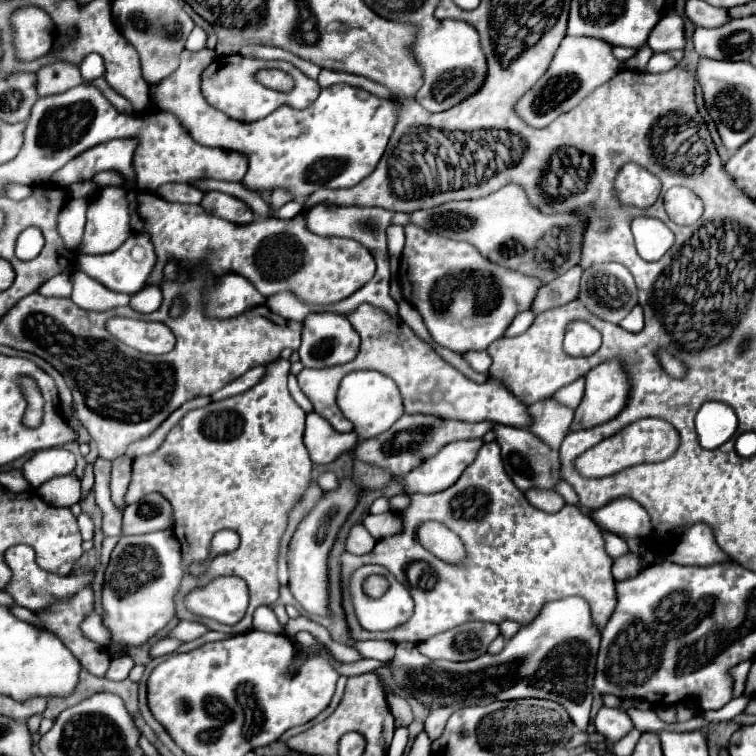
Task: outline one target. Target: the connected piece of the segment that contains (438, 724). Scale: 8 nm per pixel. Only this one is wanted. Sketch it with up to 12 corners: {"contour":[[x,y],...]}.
{"contour":[[441,708],[427,716],[425,732],[437,740],[453,708]]}

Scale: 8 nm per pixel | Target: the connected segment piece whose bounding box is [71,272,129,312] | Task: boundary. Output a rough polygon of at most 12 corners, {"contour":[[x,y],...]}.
{"contour":[[83,272],[73,274],[73,302],[85,310],[129,304]]}

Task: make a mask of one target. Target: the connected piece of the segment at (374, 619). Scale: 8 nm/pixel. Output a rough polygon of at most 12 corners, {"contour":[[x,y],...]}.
{"contour":[[351,576],[355,614],[365,630],[391,630],[413,614],[413,598],[395,578],[379,598]]}

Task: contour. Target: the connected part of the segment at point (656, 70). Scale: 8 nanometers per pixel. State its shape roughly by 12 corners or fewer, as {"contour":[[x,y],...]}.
{"contour":[[653,54],[647,70],[663,74],[677,62],[669,54]]}

